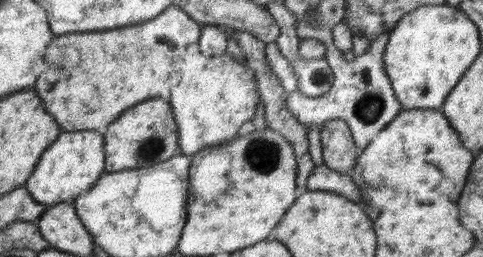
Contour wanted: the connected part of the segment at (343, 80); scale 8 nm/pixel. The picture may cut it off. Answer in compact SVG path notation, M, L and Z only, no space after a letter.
M297 22L295 34L300 40L315 38L323 43L326 50L323 59L332 69L333 81L329 91L321 97L309 97L303 95L299 90L285 92L285 107L304 128L307 128L307 125L321 126L329 120L341 120L349 128L351 139L359 151L363 147L367 147L369 141L373 141L373 137L402 109L401 104L397 102L397 98L394 96L389 78L382 65L382 55L388 43L388 34L377 35L375 39L369 41L370 45L367 52L363 55L352 56L350 59L341 57L341 52L333 45L329 27L317 29L317 27Z

